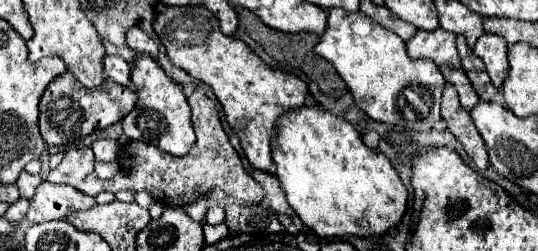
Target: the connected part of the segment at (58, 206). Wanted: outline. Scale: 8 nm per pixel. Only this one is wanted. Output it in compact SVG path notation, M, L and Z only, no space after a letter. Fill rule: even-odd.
M42 182L30 200L30 210L26 218L34 224L48 222L48 220L66 220L68 212L88 210L96 204L94 198L78 192L70 186Z

